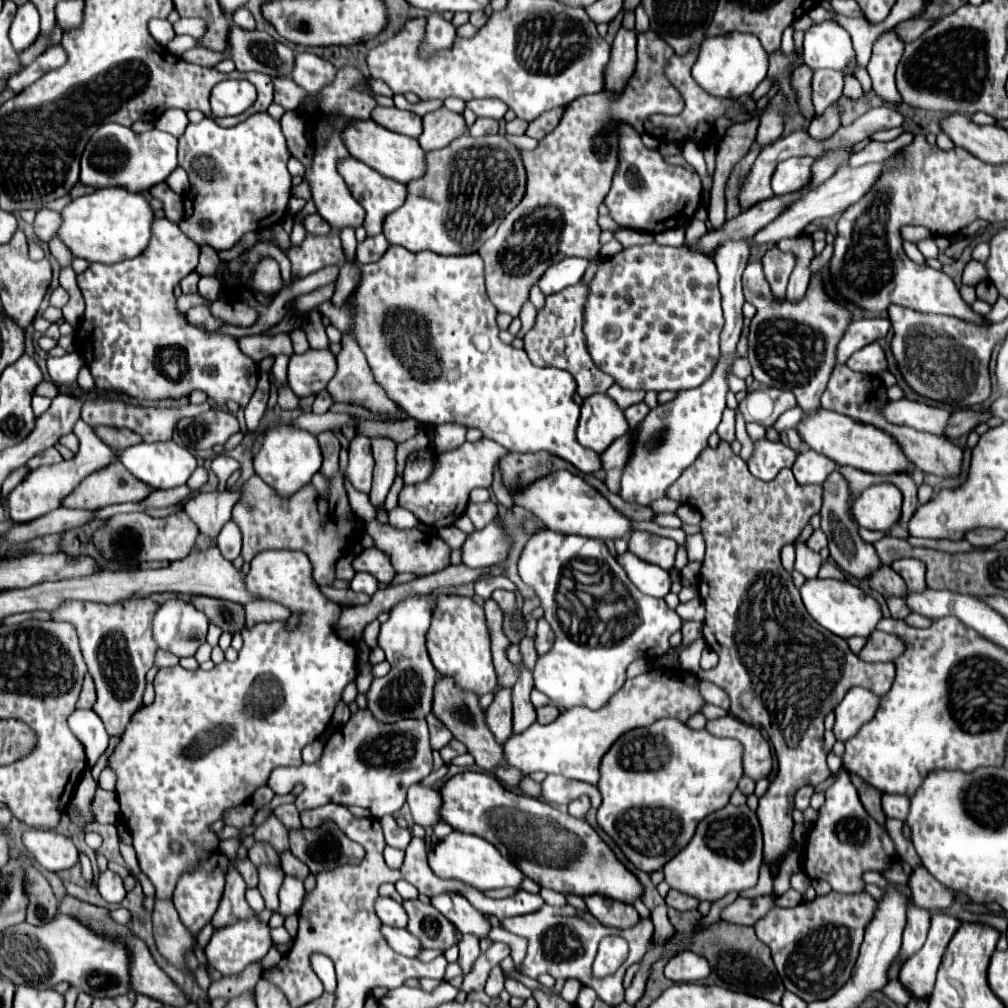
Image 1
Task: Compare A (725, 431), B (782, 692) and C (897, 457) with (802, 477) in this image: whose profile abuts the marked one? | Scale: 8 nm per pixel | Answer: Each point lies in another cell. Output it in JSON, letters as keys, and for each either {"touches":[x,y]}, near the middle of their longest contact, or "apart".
{"A":"apart","B":{"touches":[800,483]},"C":{"touches":[823,455]}}

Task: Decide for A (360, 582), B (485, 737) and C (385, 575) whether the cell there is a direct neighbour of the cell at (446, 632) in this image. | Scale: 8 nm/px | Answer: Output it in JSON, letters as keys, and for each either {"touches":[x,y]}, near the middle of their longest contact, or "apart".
{"A":"apart","B":{"touches":[457,686]},"C":"apart"}

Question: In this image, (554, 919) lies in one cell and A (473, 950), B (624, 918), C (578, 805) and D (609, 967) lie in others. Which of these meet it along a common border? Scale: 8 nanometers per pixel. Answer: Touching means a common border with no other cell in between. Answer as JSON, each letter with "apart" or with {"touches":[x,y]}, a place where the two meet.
{"A":"apart","B":{"touches":[612,927]},"C":"apart","D":{"touches":[598,949]}}

